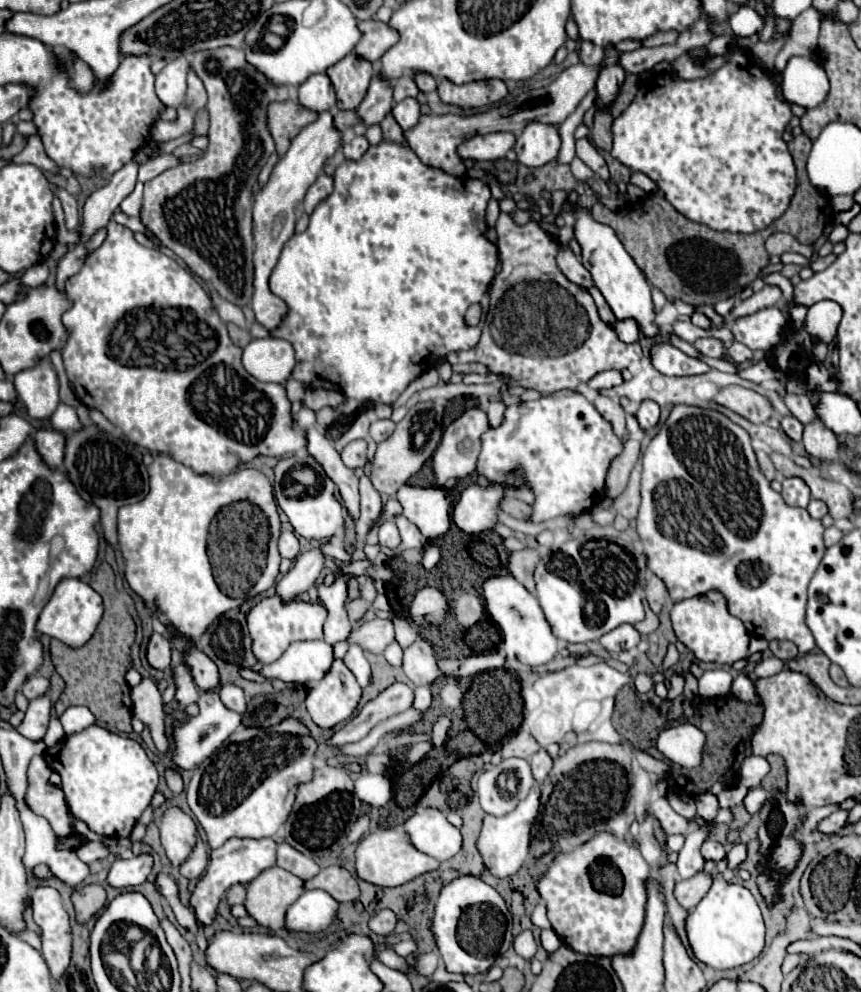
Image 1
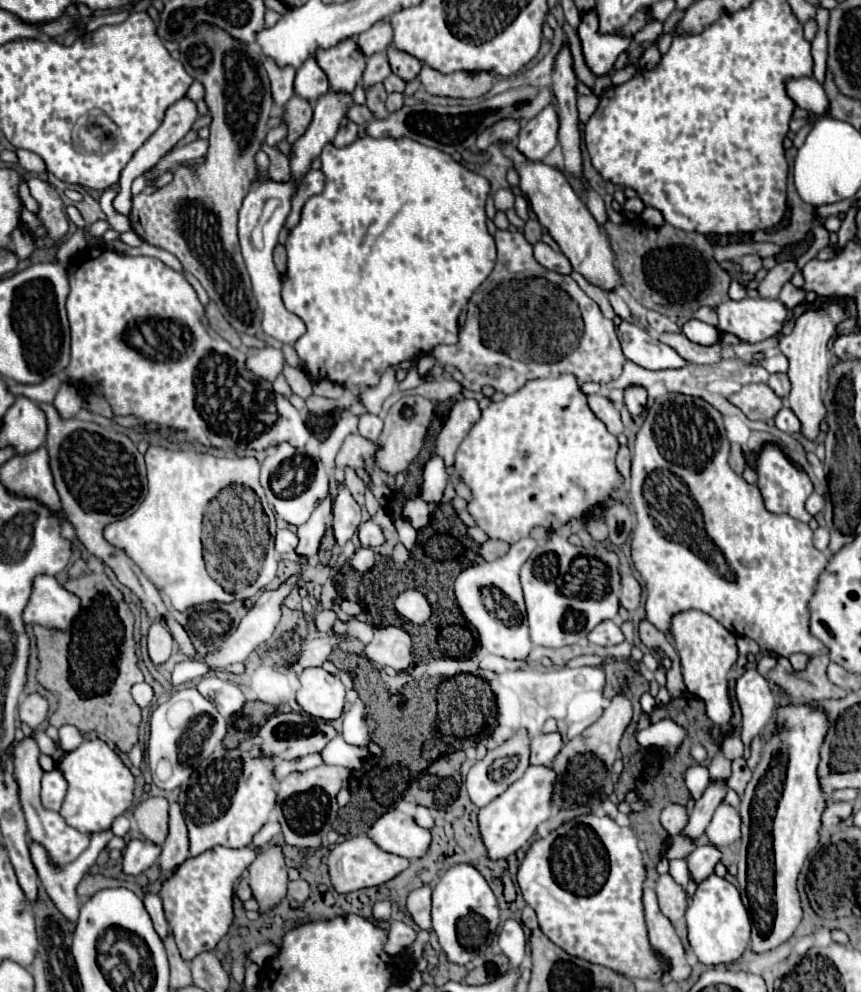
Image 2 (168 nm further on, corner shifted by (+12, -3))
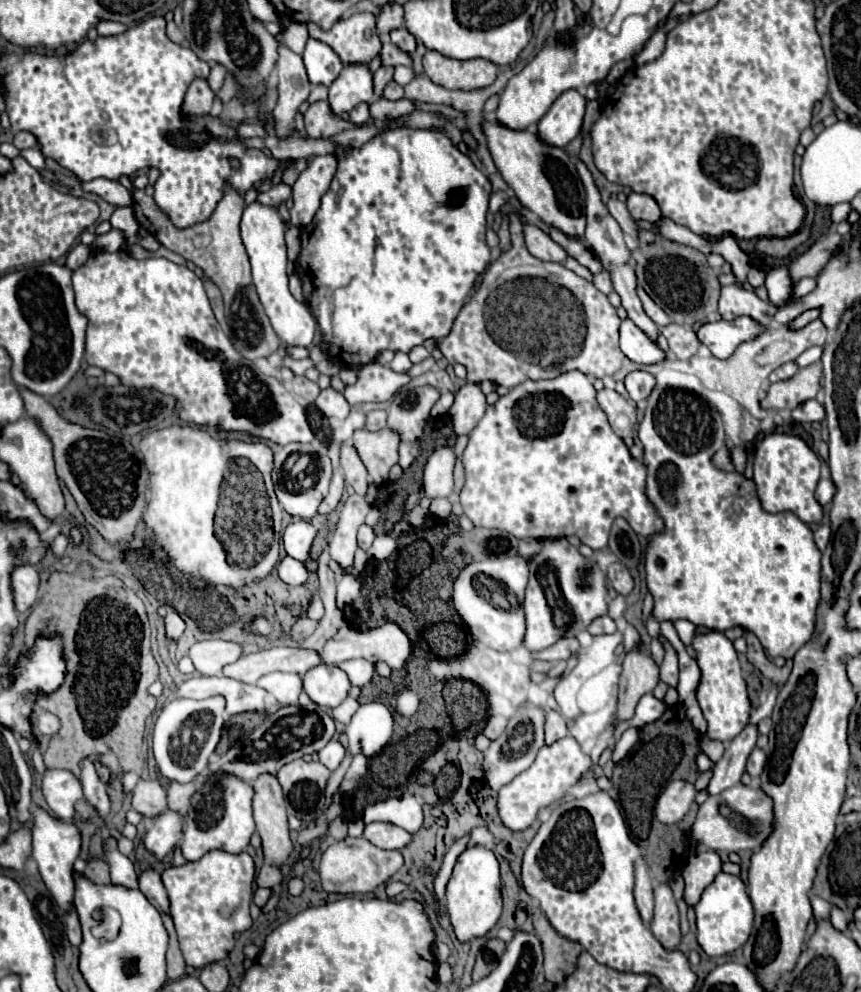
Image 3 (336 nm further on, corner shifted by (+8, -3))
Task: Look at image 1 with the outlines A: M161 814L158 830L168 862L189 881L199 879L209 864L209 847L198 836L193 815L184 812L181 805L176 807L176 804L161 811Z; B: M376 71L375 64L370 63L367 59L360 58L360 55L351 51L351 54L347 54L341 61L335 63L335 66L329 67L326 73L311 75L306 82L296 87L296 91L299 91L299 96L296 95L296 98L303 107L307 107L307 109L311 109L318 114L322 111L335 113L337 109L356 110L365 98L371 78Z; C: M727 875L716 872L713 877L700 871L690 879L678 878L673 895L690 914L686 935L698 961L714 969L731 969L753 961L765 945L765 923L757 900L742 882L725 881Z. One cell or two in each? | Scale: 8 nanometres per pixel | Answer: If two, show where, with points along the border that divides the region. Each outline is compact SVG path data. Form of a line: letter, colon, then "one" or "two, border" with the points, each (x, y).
A: two, border (197, 835), (189, 854), (178, 865), (178, 868)
B: two, border (325, 74), (332, 83), (336, 98), (335, 106), (337, 108)
C: two, border (713, 877), (710, 887), (691, 912)

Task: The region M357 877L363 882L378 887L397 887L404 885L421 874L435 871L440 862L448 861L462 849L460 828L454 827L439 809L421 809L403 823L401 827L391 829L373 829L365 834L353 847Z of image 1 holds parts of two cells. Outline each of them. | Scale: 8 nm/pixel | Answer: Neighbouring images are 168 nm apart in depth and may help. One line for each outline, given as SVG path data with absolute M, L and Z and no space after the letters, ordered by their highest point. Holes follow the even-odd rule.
M421 809L403 823L411 845L439 862L448 861L462 849L460 828L454 827L439 809Z
M401 827L373 829L365 834L353 849L355 849L355 858L352 857L352 860L357 877L378 887L393 888L404 885L407 881L440 867L438 859L421 853L411 845L411 840Z

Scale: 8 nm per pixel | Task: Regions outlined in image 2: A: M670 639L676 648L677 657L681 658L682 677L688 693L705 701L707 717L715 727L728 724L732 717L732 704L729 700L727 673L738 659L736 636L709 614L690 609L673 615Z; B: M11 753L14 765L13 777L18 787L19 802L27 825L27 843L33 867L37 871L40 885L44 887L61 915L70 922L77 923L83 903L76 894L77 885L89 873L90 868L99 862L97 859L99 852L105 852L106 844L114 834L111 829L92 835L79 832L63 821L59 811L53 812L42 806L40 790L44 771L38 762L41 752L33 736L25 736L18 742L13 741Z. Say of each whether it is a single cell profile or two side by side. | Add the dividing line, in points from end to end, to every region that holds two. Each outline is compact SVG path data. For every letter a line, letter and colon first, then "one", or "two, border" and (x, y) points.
A: one
B: two, border (91, 835), (87, 847), (72, 861), (63, 864), (54, 863), (44, 848), (28, 837)

